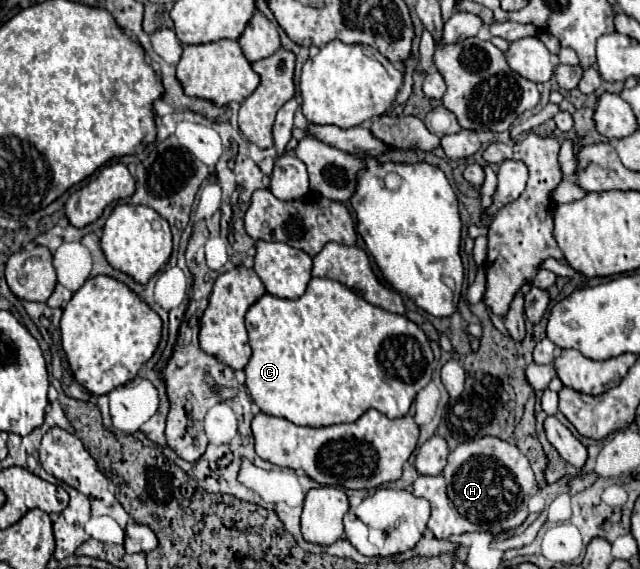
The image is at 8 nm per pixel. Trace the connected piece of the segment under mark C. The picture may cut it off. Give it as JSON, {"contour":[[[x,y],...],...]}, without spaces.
{"contour":[[[312,279],[306,293],[294,301],[268,293],[262,295],[246,313],[246,329],[252,347],[252,357],[244,367],[248,393],[264,413],[296,425],[352,423],[368,409],[376,409],[390,419],[404,417],[418,391],[432,381],[438,365],[428,337],[414,321],[368,303],[362,295],[334,279]]]}

